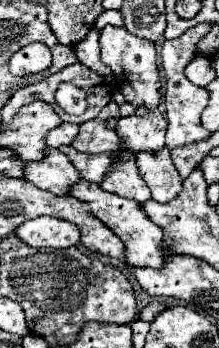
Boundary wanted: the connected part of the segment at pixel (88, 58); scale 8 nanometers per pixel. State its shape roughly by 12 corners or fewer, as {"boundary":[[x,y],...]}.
{"boundary":[[99,31],[76,44],[78,60],[100,76],[112,70],[100,60]]}

